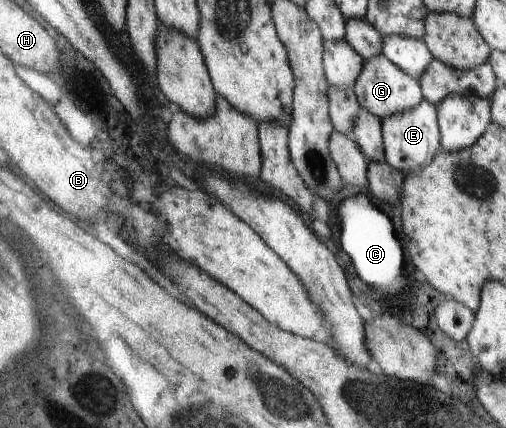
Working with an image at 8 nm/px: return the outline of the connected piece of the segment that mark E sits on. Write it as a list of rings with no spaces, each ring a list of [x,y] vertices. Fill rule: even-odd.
[[[423,99],[417,108],[401,112],[397,116],[382,119],[382,136],[384,141],[384,157],[396,170],[404,175],[409,172],[420,172],[429,165],[433,157],[440,151],[439,114],[432,102]]]

